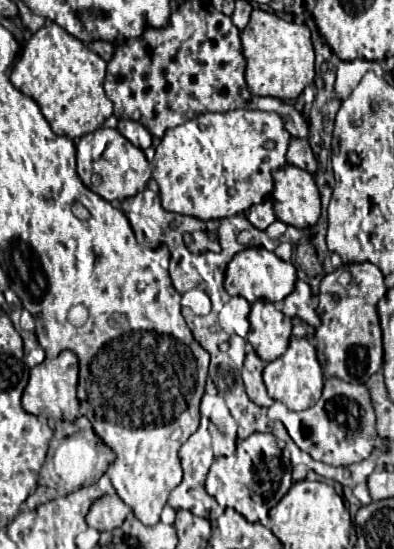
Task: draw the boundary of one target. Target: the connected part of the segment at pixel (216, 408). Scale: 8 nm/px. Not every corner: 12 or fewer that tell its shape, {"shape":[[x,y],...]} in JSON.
{"shape":[[206,391],[201,399],[200,421],[208,417],[236,437],[236,421],[218,391]]}

